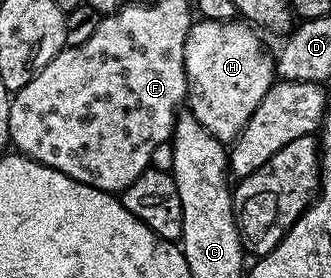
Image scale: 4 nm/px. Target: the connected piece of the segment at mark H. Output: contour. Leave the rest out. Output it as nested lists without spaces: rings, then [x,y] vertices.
[[[203,18],[192,21],[185,40],[189,113],[224,144],[239,137],[249,116],[261,104],[261,96],[269,92],[277,78],[272,55],[267,55],[258,36],[256,27],[243,20]]]

